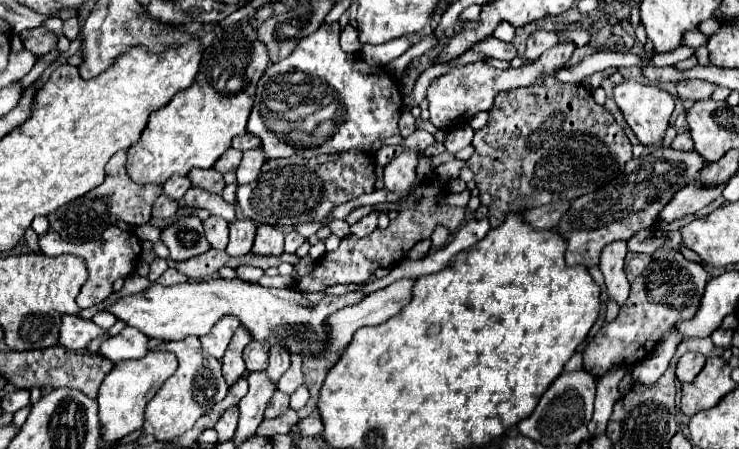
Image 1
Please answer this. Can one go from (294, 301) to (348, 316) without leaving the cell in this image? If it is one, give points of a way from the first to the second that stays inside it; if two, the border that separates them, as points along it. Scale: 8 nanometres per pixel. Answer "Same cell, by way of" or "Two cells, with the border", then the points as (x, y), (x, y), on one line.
Two cells, with the border (326, 352), (330, 341), (327, 325), (328, 318), (343, 307), (360, 303), (365, 296)

